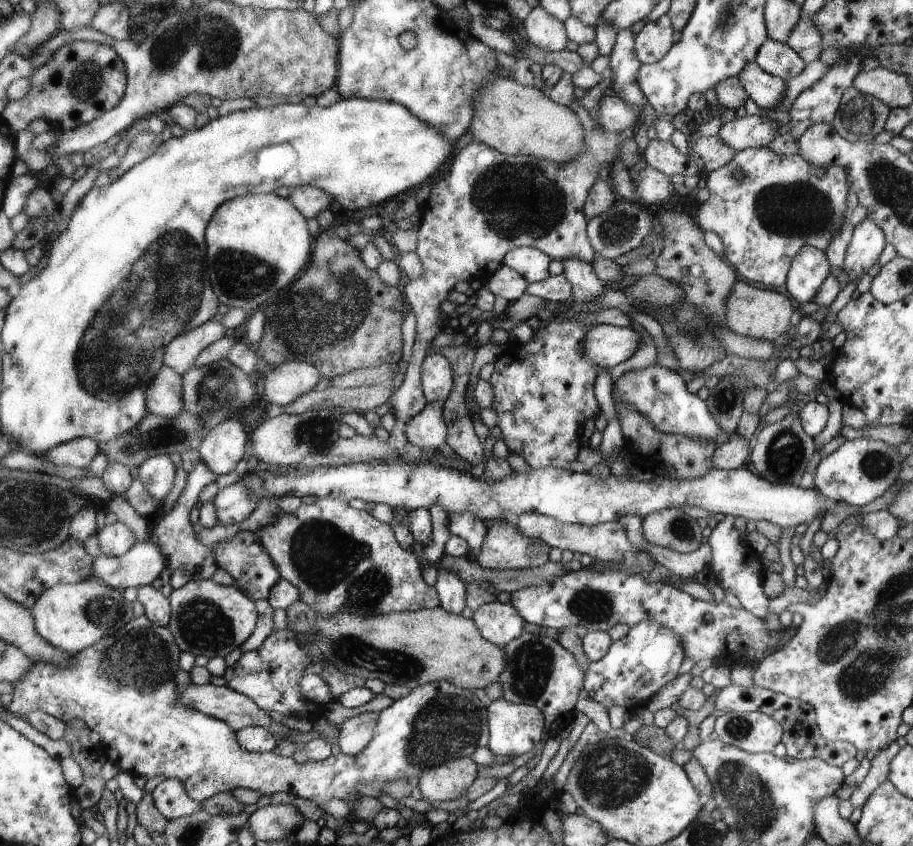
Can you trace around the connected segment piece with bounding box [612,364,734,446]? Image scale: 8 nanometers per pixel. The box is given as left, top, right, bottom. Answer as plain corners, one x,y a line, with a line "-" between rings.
657,364
623,373
613,382
612,396
616,408
620,404
636,408
636,412
640,412
654,428
663,433
708,439
717,446
731,439
734,434
723,430
705,400
686,389
686,382
679,373

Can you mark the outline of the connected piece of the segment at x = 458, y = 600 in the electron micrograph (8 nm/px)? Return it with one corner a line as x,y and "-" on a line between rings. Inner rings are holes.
438,567
437,580
434,584
439,595
440,607
451,613
460,613
465,606
466,582
456,573

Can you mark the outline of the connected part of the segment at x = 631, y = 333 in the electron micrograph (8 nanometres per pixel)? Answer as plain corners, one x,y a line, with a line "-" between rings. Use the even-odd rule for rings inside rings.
594,325
583,343
584,354
601,370
628,360
641,347
640,334
631,326

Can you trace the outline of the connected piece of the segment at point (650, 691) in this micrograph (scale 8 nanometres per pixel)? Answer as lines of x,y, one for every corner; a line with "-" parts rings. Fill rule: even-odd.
643,620
630,627
628,634
622,639
613,642
604,658
588,665
588,670
584,675
583,688
586,689
592,700
602,704
606,710
610,710
612,706
624,706
634,714
646,707
662,686
679,676
678,669
685,657
686,650
683,648
682,637
678,633
672,632
672,629
667,626
659,625
657,621

